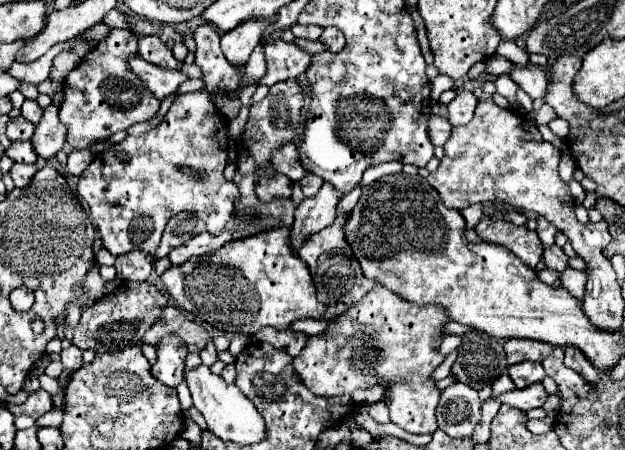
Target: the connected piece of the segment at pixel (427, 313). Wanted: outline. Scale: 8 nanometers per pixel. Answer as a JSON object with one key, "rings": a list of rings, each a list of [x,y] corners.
{"rings":[[[375,283],[375,287],[357,305],[351,305],[345,313],[329,321],[323,333],[307,337],[305,347],[293,359],[293,367],[301,375],[303,383],[315,395],[321,395],[321,397],[353,393],[357,389],[371,389],[375,387],[375,383],[389,383],[389,387],[385,389],[385,393],[389,395],[385,405],[389,409],[391,421],[409,433],[433,433],[437,429],[435,409],[437,409],[441,391],[437,389],[435,379],[431,375],[445,359],[443,353],[439,351],[441,341],[447,335],[445,323],[449,323],[449,317],[445,317],[445,309],[441,309],[441,305],[417,307],[405,301],[403,297],[397,297],[381,283]]]}

